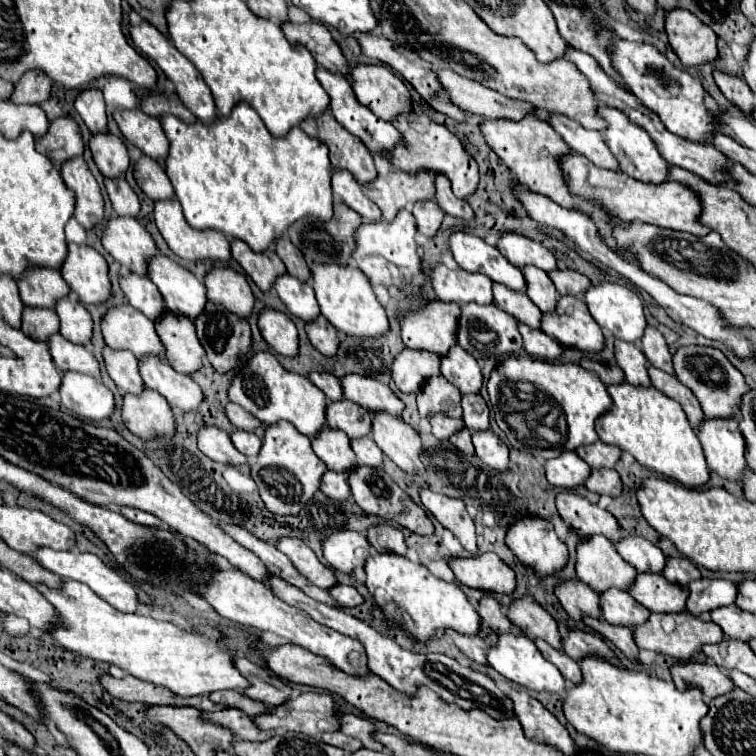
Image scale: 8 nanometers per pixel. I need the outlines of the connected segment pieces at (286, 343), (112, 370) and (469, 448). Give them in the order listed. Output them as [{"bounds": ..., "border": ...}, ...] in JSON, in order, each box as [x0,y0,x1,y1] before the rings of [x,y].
[{"bounds":[258,308,298,356],"border":[[[262,308],[258,314],[258,328],[262,332],[262,338],[284,356],[296,356],[298,354],[298,332],[294,322],[274,308]]]},{"bounds":[102,346,142,394],"border":[[[104,346],[102,350],[106,370],[118,390],[122,394],[138,394],[142,390],[142,378],[138,374],[138,360],[128,350],[114,350],[110,346]]]},{"bounds":[450,426,474,454],"border":[[[464,426],[458,434],[452,434],[452,438],[450,438],[450,442],[458,448],[458,450],[462,450],[464,454],[474,454],[474,446],[472,446],[472,440],[470,440],[470,430]]]}]

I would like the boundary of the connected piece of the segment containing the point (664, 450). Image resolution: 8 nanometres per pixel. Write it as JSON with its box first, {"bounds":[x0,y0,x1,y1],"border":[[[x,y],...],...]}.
{"bounds":[596,382,710,488],"border":[[[628,382],[608,386],[608,394],[612,398],[612,408],[596,420],[596,432],[602,442],[630,452],[642,466],[684,486],[696,488],[708,482],[710,472],[704,450],[678,402],[666,398],[666,394],[654,390],[652,386],[642,388],[630,386]]]}

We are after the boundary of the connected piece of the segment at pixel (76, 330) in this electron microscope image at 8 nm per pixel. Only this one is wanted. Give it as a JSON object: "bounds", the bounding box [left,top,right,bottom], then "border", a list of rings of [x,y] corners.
{"bounds":[54,296,92,344],"border":[[[74,296],[60,298],[54,306],[60,318],[60,334],[74,344],[88,344],[92,336],[92,318]]]}

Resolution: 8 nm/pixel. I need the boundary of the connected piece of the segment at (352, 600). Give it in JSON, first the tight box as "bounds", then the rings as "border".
{"bounds":[330,584,364,608],"border":[[[338,584],[330,590],[332,598],[336,598],[344,608],[354,608],[354,606],[360,606],[364,602],[364,598],[358,594],[358,590],[354,586],[344,586],[344,584]]]}

